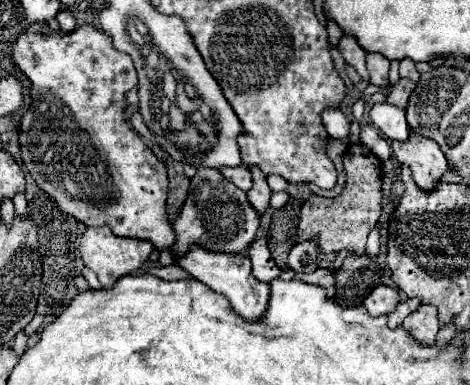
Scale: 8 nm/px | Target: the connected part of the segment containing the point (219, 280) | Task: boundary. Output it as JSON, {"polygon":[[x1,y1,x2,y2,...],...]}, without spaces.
{"polygon":[[192,245,188,253,174,255,174,261,196,281,204,283,206,287,210,287,212,291,216,291,220,295,226,295,230,299,232,307,236,309,236,313,242,315,244,319,256,319,264,313,264,307,268,307,270,285,258,281,252,275,252,271,250,271,252,263,242,253,216,253,216,251,208,251,208,249,200,247,200,245]]}

